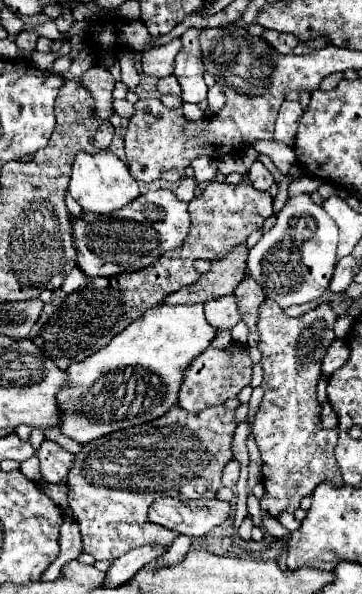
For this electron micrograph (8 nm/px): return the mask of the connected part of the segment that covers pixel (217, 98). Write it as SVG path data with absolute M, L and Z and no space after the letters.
M212 86L210 92L208 92L208 104L210 104L208 112L210 114L218 114L224 108L224 102L226 102L226 96L220 90L220 86Z

